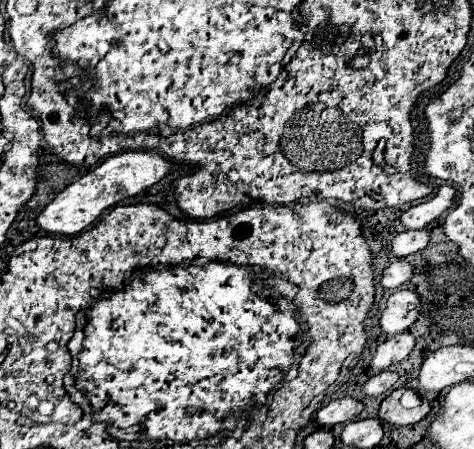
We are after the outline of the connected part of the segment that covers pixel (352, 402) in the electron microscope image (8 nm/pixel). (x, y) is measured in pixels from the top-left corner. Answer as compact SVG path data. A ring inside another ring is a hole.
M340 398L320 408L316 414L316 422L322 428L332 428L336 424L354 420L360 412L362 412L362 402L358 402L356 398Z

